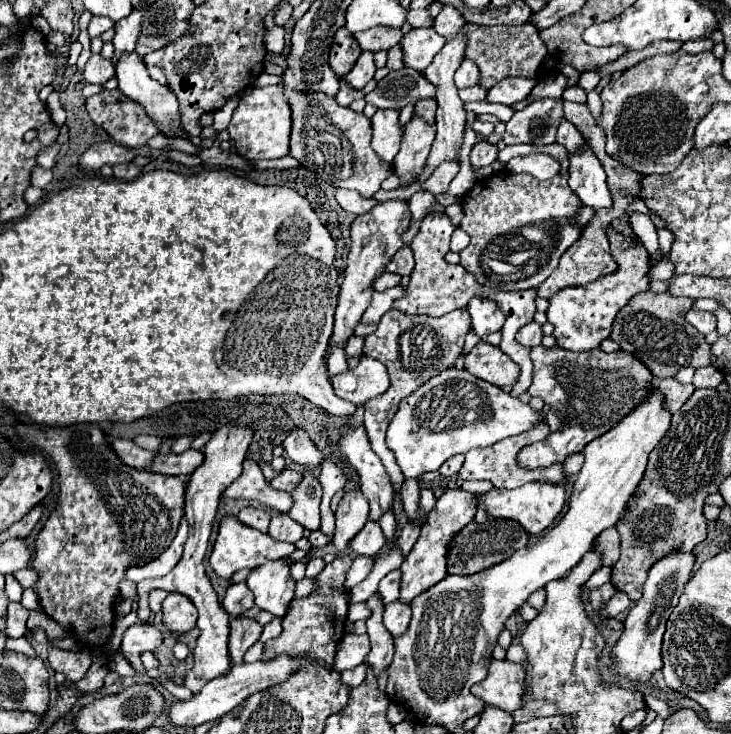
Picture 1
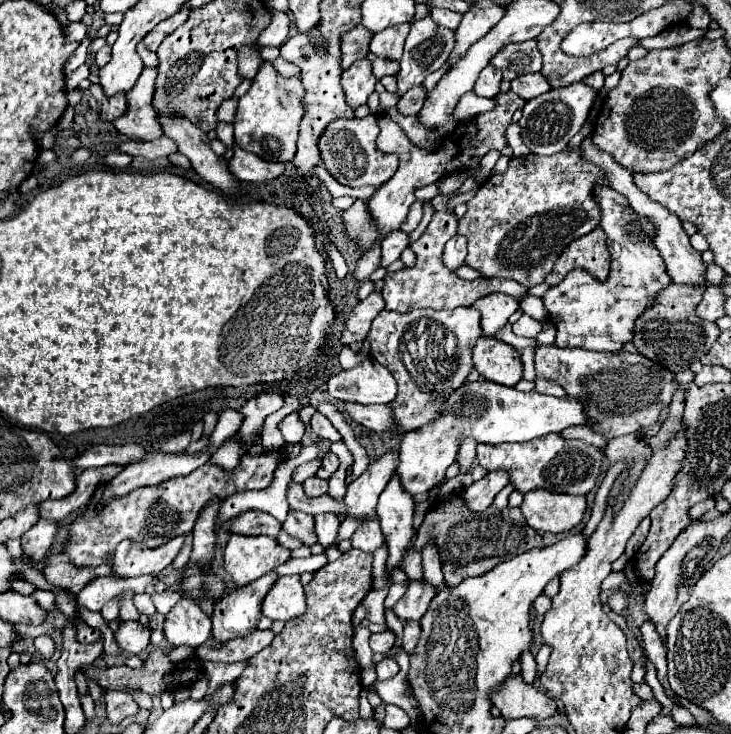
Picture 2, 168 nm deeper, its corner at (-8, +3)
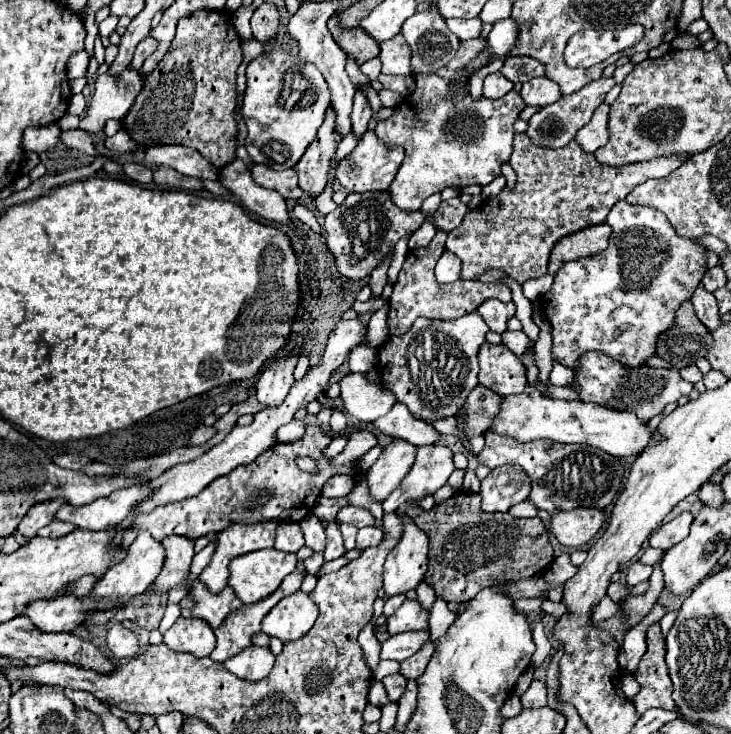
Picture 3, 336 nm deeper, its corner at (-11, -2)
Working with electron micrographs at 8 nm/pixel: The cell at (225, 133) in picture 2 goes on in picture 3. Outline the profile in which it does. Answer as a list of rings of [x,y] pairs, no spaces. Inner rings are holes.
[[[236,158],[234,162],[230,162],[230,166],[226,166],[226,170],[220,170],[220,176],[222,176],[222,184],[234,196],[238,196],[240,202],[250,212],[254,212],[270,222],[294,226],[290,216],[288,216],[284,198],[276,190],[266,190],[266,188],[258,186],[252,180],[252,174],[242,160]]]

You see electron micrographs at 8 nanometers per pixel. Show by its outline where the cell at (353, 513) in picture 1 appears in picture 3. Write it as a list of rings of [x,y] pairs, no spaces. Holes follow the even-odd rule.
[[[392,440],[392,444],[388,444],[382,450],[380,458],[366,472],[372,498],[384,502],[392,494],[392,490],[398,488],[400,480],[410,472],[414,458],[416,458],[414,444],[408,444],[406,440]]]

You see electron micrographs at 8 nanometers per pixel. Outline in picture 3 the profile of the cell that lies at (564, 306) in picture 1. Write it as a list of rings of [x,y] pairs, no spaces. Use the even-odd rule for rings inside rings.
[[[622,200],[610,210],[606,222],[612,226],[608,248],[596,256],[566,262],[558,270],[556,282],[540,298],[540,308],[552,324],[552,358],[570,370],[576,370],[580,356],[590,350],[610,356],[628,370],[644,366],[656,354],[658,336],[672,328],[676,308],[692,298],[696,284],[700,284],[700,278],[706,272],[706,248],[692,238],[678,236],[666,216],[658,210]]]

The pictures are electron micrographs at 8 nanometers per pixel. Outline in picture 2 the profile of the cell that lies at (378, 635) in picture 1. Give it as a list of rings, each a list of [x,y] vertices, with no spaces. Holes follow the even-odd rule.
[[[383,659],[383,661],[379,661],[377,663],[377,679],[379,681],[387,681],[387,679],[391,679],[391,677],[395,677],[399,673],[399,665],[397,665],[397,661],[395,659]]]

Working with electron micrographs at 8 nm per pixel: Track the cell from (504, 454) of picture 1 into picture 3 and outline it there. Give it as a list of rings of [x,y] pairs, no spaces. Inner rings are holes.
[[[488,430],[484,436],[486,446],[478,454],[478,462],[486,464],[488,468],[496,468],[502,464],[522,466],[532,480],[530,502],[536,504],[540,510],[546,510],[548,514],[580,506],[606,508],[622,490],[626,478],[624,462],[614,456],[608,456],[598,448],[586,444],[556,444],[552,440],[534,440],[528,444],[520,444],[520,440],[500,436],[492,430]]]

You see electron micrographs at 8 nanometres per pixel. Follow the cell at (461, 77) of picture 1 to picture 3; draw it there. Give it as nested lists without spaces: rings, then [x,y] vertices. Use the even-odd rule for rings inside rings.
[[[500,72],[488,74],[484,80],[484,96],[486,98],[502,98],[510,90],[512,90],[512,82],[504,80],[504,76]]]

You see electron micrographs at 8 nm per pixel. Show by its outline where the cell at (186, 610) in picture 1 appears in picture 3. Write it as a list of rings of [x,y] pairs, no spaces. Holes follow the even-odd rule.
[[[178,618],[164,634],[164,644],[176,652],[188,652],[196,658],[210,656],[216,646],[214,630],[200,618]]]

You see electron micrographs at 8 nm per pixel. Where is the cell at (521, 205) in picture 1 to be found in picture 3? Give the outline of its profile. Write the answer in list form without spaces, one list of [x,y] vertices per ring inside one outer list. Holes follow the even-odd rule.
[[[516,134],[512,144],[512,156],[508,158],[508,164],[516,164],[516,176],[518,182],[514,190],[504,188],[498,198],[492,202],[486,202],[484,206],[468,212],[460,224],[460,228],[452,230],[446,240],[446,248],[454,252],[462,260],[462,278],[464,280],[476,280],[482,272],[498,268],[504,270],[508,276],[524,284],[526,280],[538,278],[546,274],[548,256],[554,244],[568,234],[574,234],[582,228],[602,224],[610,212],[610,208],[624,200],[638,184],[646,182],[648,178],[664,178],[672,170],[680,168],[686,162],[688,156],[664,156],[648,162],[636,162],[636,164],[624,164],[624,166],[604,166],[596,160],[594,154],[586,154],[576,140],[566,144],[564,148],[544,148],[530,142],[528,134]]]

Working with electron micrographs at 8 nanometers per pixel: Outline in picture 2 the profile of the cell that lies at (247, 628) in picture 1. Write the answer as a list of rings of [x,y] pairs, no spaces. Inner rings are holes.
[[[255,629],[249,635],[231,639],[229,643],[225,643],[221,649],[213,649],[211,645],[201,645],[197,649],[199,659],[207,659],[207,661],[219,661],[219,663],[233,663],[233,661],[245,661],[251,659],[255,653],[259,653],[261,649],[265,649],[271,641],[273,641],[275,633],[271,629]]]

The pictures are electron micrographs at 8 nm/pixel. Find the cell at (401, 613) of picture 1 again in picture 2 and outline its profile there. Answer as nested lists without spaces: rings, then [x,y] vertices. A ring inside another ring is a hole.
[[[411,621],[411,623],[403,623],[403,647],[405,651],[413,651],[417,641],[419,641],[419,635],[421,635],[421,627],[419,627],[419,621]]]

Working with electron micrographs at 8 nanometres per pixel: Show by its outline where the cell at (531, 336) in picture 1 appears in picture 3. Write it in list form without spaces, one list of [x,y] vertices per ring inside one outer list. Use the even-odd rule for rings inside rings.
[[[506,330],[502,334],[502,344],[512,350],[516,356],[522,356],[524,350],[526,350],[526,344],[528,344],[528,336],[520,330],[520,332],[512,332],[512,330]]]

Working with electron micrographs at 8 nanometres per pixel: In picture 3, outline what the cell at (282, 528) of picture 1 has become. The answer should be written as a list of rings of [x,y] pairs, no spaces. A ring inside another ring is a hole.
[[[312,514],[312,516],[306,516],[302,522],[300,522],[300,528],[304,532],[304,538],[306,538],[306,546],[312,548],[314,552],[322,552],[326,548],[326,534],[324,534],[324,528],[320,524],[320,520]]]

